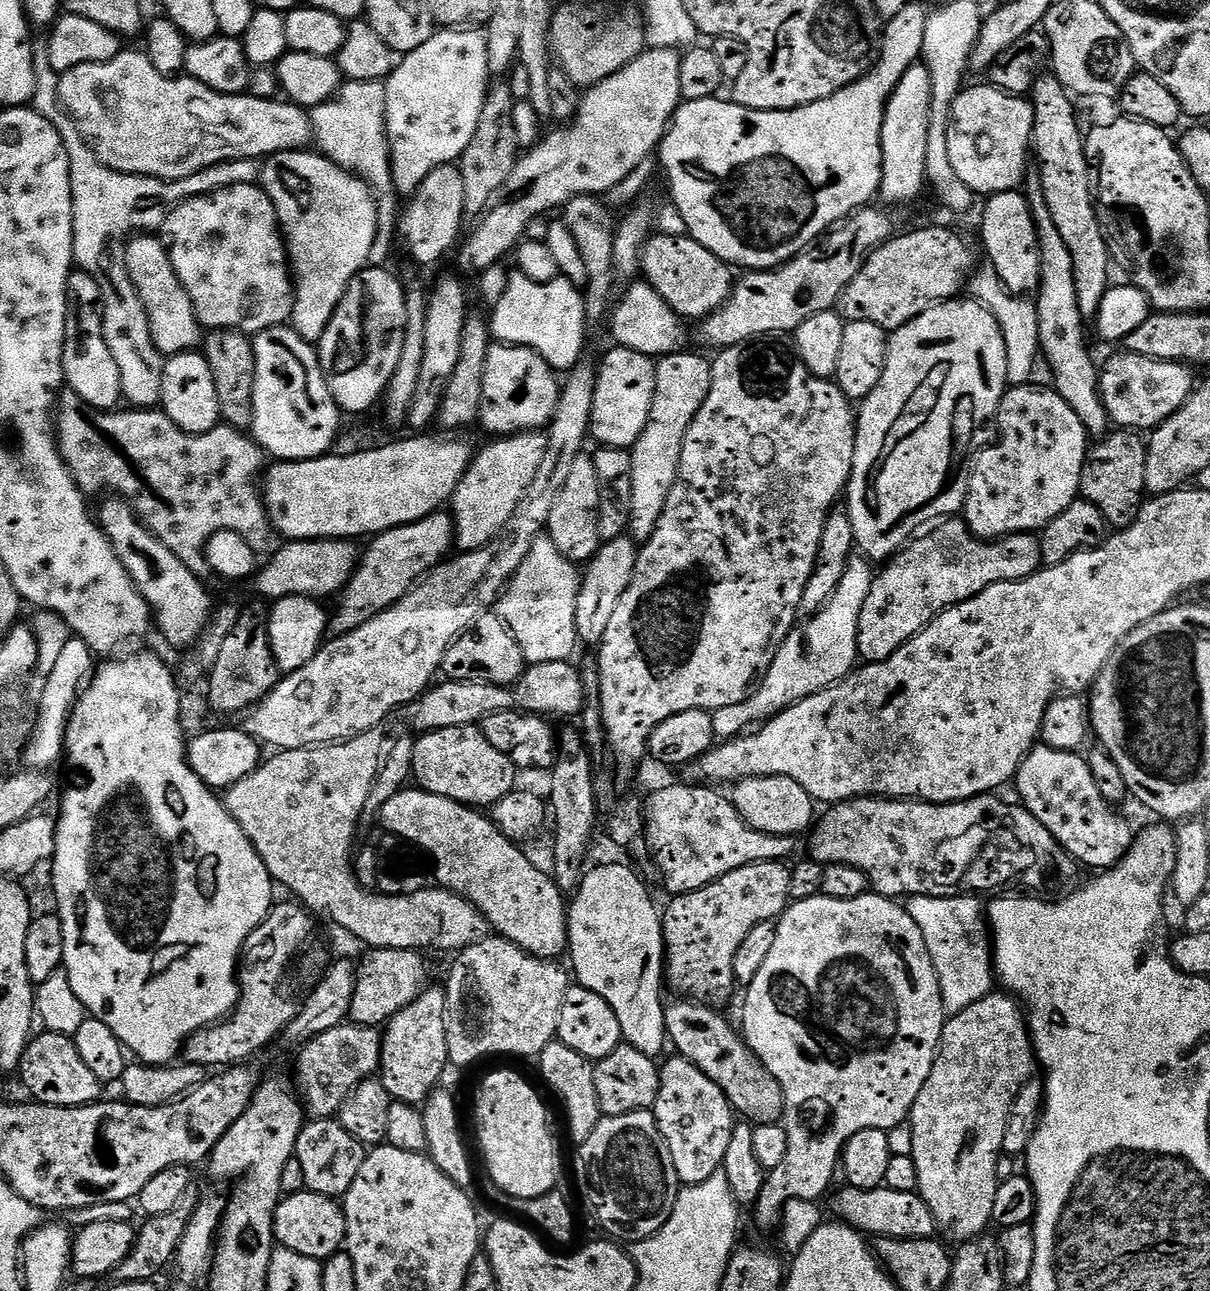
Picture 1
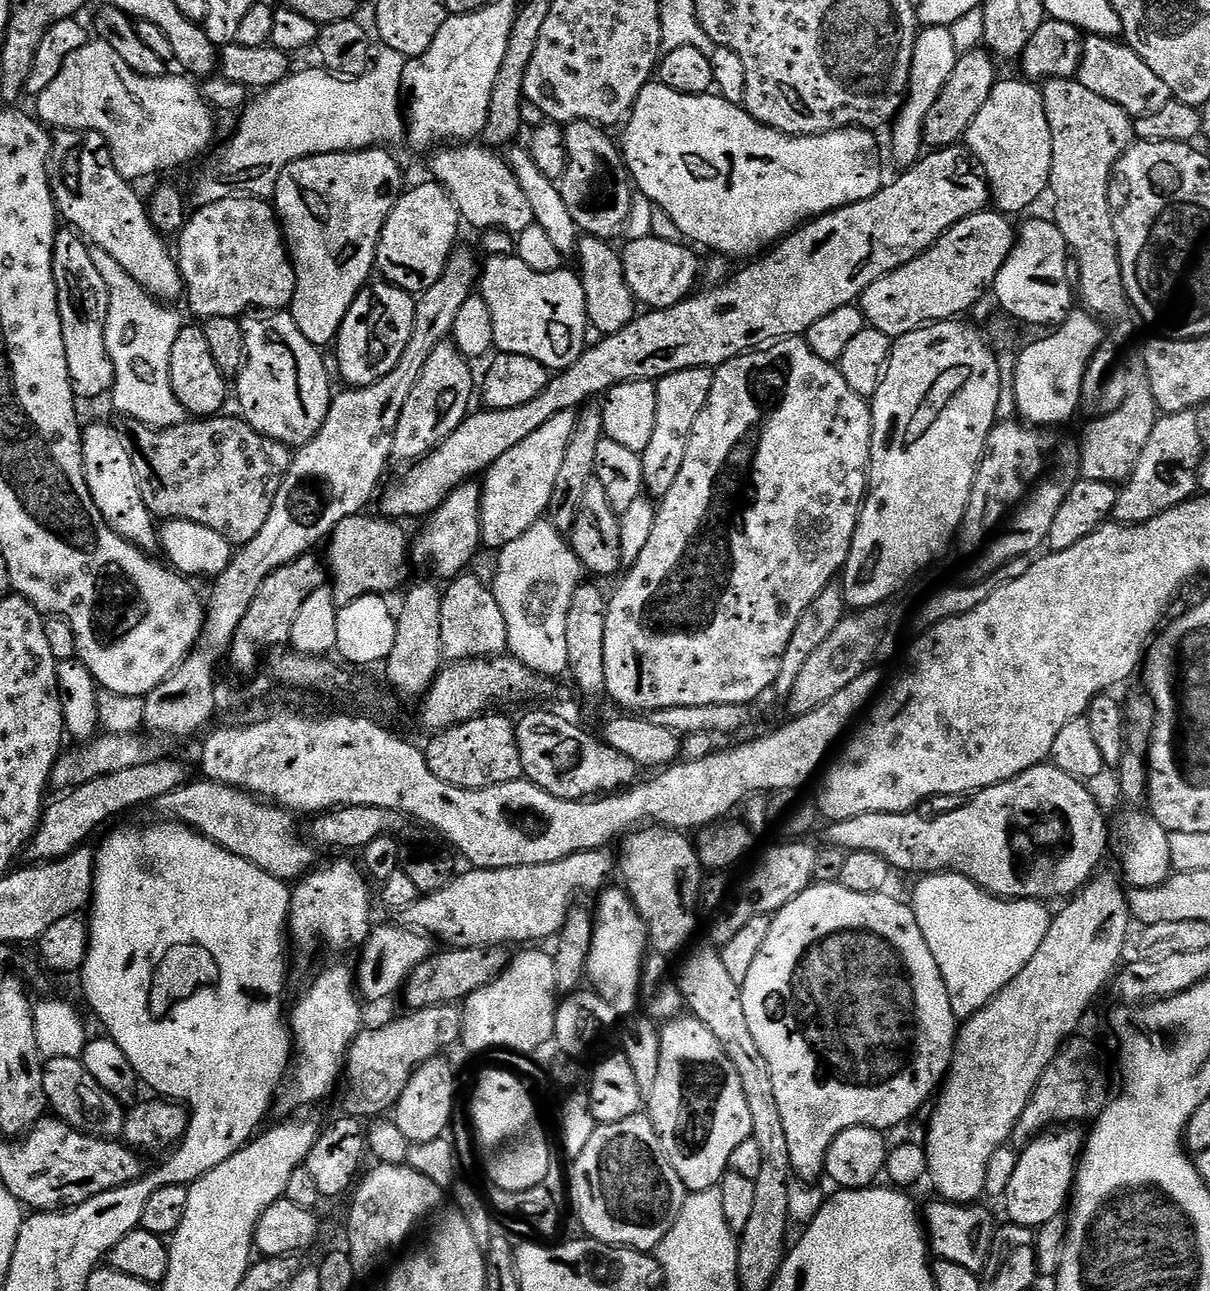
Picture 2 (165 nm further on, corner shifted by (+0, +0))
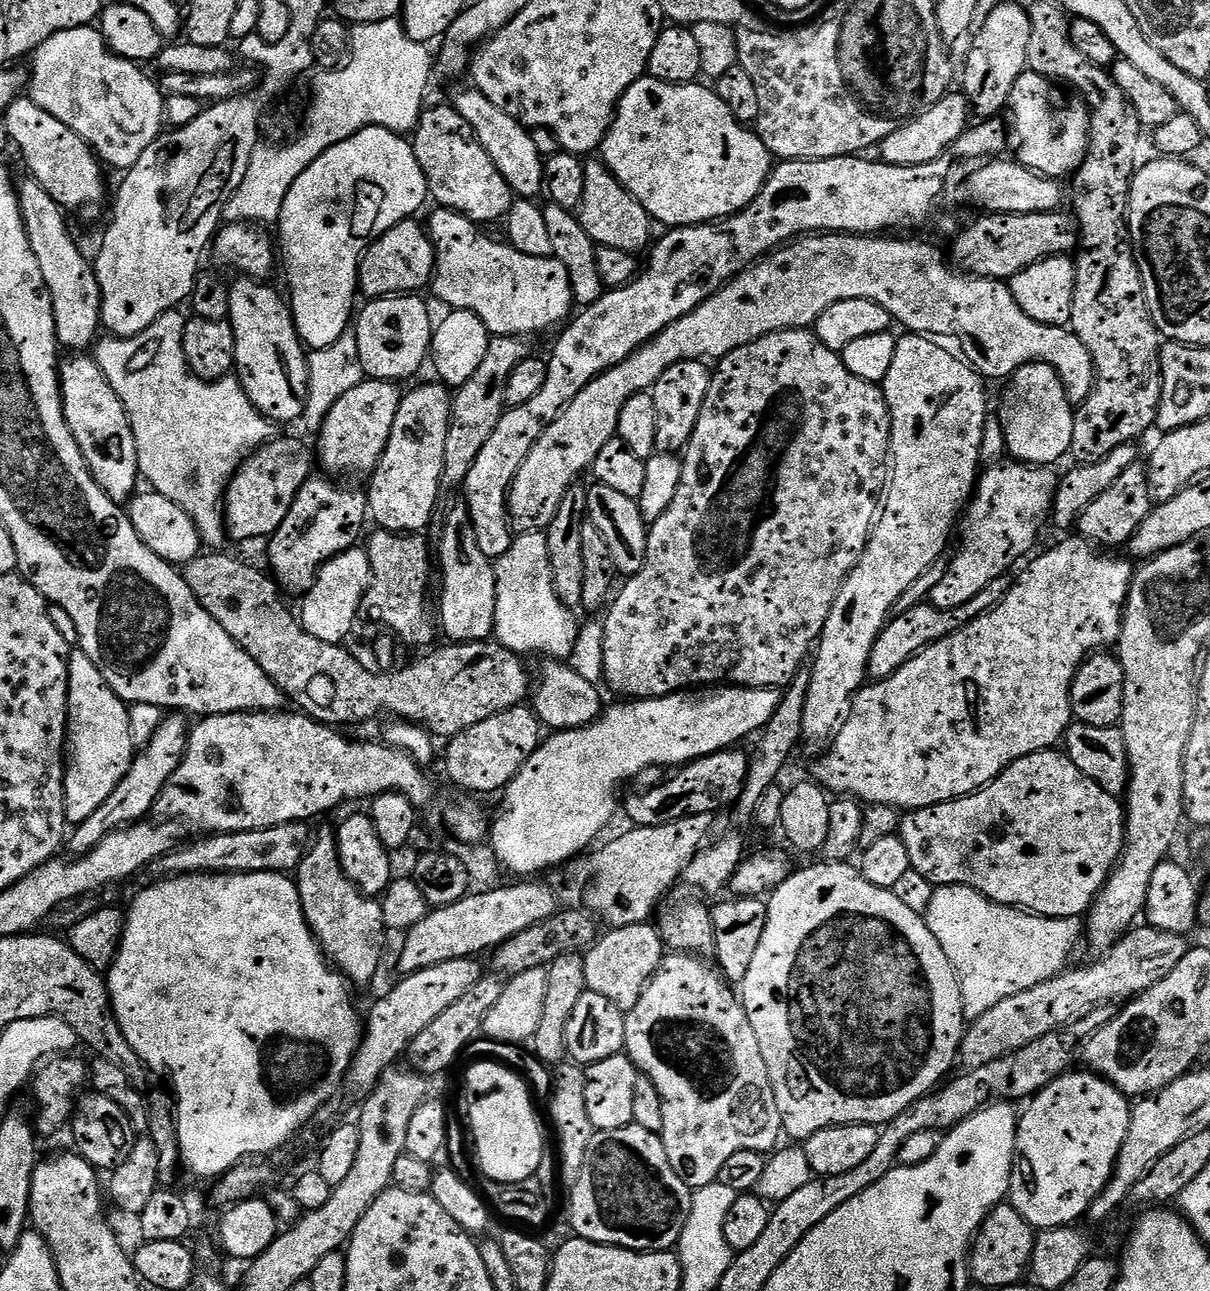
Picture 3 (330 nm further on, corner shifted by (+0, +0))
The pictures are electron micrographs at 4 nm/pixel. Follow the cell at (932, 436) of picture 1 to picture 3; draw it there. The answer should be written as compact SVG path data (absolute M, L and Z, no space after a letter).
M919 334L901 335L896 341L894 362L890 362L890 370L882 382L886 406L892 419L888 447L890 479L868 544L860 555L860 561L845 578L838 598L834 598L830 618L826 618L826 626L814 648L814 659L810 664L812 677L806 694L801 730L803 743L808 743L812 748L823 749L835 736L836 729L852 706L852 699L868 680L870 650L874 650L878 634L892 616L895 602L929 570L938 557L945 555L944 547L951 536L953 539L954 529L976 487L978 469L982 464L980 447L984 424L990 418L988 396L984 393L986 380L971 364L959 355L951 356L940 344L943 343Z

